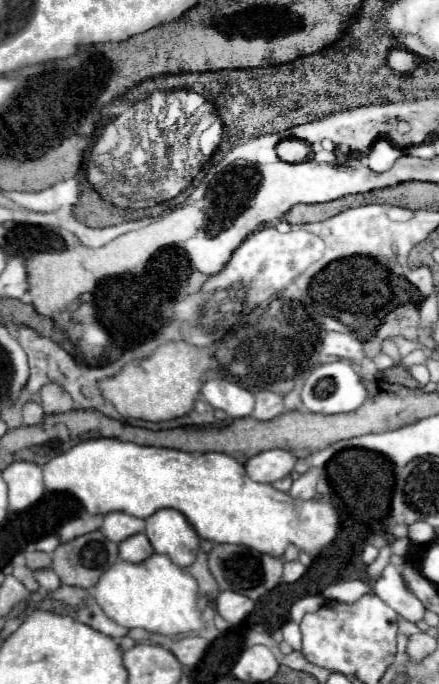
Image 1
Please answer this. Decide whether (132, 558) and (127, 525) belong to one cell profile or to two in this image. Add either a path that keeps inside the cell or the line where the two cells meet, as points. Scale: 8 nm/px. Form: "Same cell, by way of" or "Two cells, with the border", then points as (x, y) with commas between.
Two cells, with the border (118, 545), (121, 542), (123, 542), (123, 540), (127, 540), (127, 538), (135, 536), (135, 534), (144, 533)

